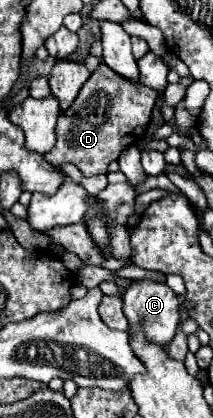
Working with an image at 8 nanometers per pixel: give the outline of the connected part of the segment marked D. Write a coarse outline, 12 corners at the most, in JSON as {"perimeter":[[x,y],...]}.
{"perimeter":[[101,62],[45,154],[85,177],[143,140],[157,92]]}

